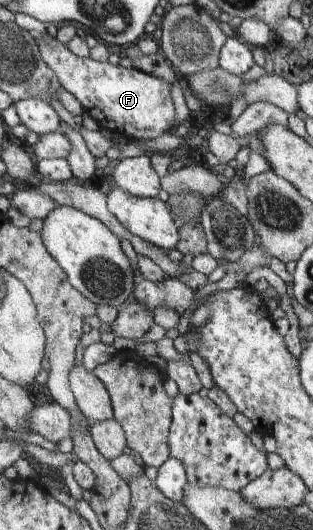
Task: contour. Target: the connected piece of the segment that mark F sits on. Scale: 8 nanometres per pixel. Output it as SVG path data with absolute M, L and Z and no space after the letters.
M48 33L44 40L36 42L41 57L54 71L63 89L73 94L80 101L80 104L97 121L100 128L110 129L133 140L158 138L172 126L172 122L174 122L174 104L172 104L172 92L170 92L172 86L166 80L151 74L144 74L140 69L134 67L124 68L119 64L113 65L110 62L101 63L90 57L80 58L72 54L66 45L58 42Z

